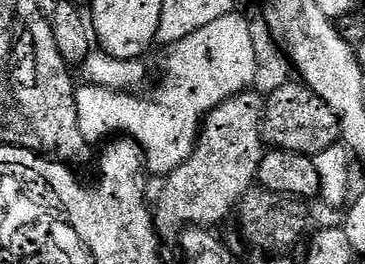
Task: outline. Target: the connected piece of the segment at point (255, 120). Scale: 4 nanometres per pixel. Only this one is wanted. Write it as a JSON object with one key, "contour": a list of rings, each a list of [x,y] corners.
{"contour":[[[247,90],[228,98],[203,120],[198,144],[183,164],[165,177],[158,201],[153,201],[154,230],[159,241],[177,241],[187,228],[213,229],[237,209],[242,195],[255,187],[264,155],[263,93]]]}

